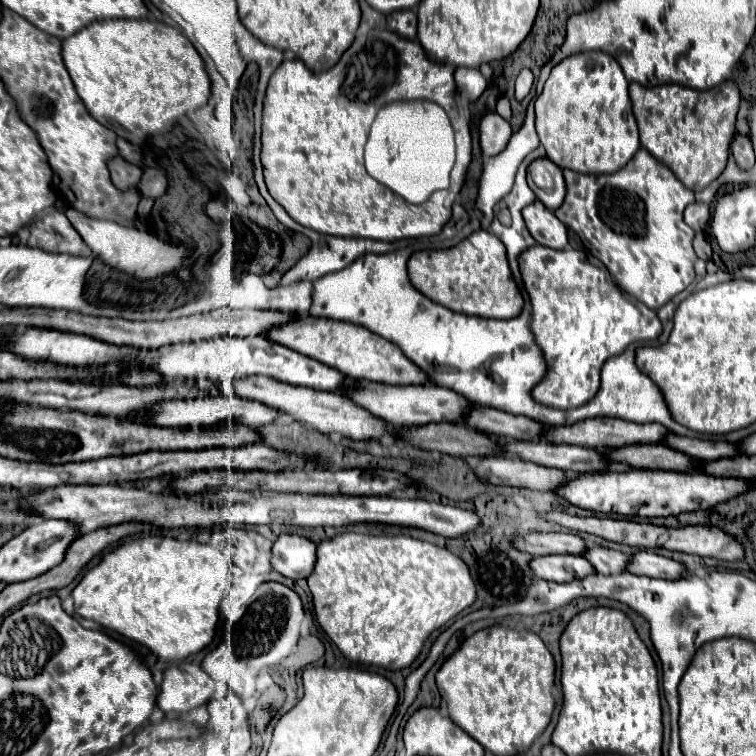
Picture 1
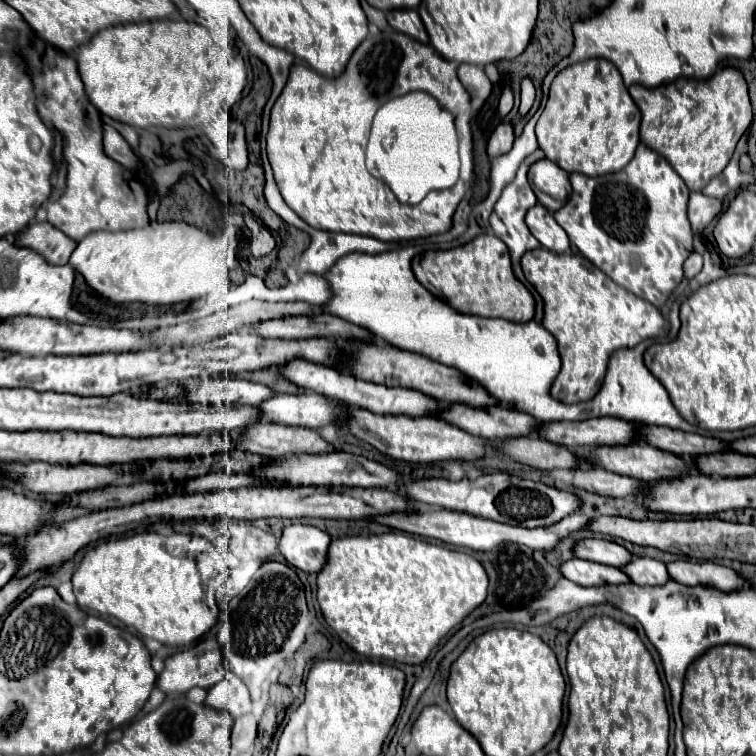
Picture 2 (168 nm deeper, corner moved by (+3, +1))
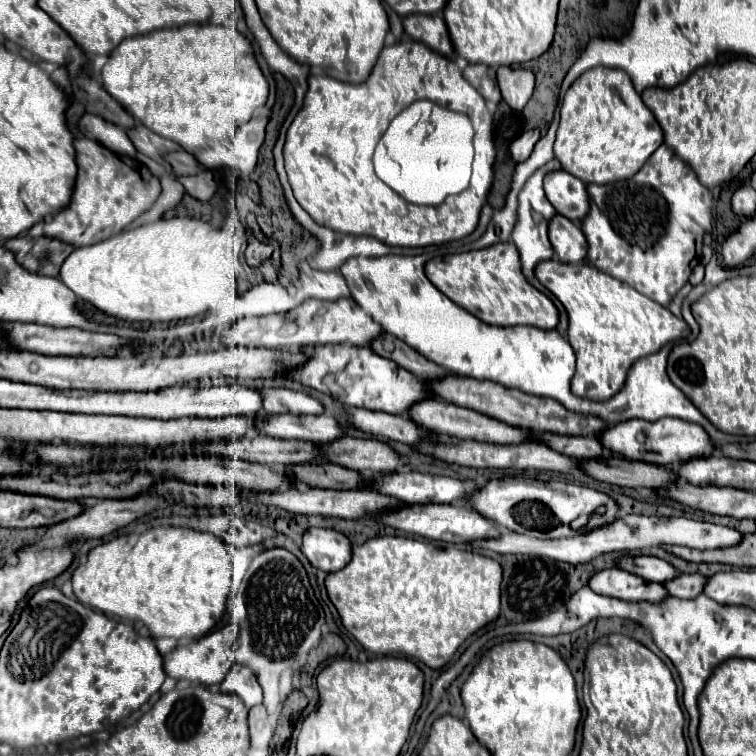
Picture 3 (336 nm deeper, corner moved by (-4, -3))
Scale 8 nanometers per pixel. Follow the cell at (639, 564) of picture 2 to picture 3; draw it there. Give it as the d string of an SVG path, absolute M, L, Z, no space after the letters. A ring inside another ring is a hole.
M682 574L682 576L678 576L678 580L674 580L674 584L666 584L666 586L670 588L672 596L692 600L702 594L702 590L706 586L706 578L700 574Z

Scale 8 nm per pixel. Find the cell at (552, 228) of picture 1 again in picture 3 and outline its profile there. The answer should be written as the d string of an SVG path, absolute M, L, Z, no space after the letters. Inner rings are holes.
M560 214L550 222L550 242L560 262L576 264L586 258L588 244L582 228Z

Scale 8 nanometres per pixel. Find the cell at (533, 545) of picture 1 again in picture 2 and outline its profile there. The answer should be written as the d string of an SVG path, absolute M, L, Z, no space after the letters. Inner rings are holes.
M603 538L577 540L573 544L573 554L577 558L607 564L607 566L615 566L615 568L627 564L627 560L633 558L633 554L629 554L623 546L619 546L615 542L609 542L609 540L603 540Z

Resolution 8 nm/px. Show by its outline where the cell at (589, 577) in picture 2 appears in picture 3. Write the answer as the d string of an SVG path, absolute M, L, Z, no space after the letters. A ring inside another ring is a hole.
M610 568L594 574L590 580L590 588L598 594L606 594L626 602L660 604L662 600L670 598L664 584L642 580L636 574L630 574L622 568Z

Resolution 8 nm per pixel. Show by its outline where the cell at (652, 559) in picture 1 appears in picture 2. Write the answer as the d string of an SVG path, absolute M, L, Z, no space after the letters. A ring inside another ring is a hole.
M675 560L667 564L669 578L685 586L713 586L719 590L735 590L745 582L731 570L713 562L689 562Z

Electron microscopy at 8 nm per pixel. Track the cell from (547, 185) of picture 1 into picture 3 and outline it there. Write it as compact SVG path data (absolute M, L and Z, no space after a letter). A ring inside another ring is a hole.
M564 170L550 172L550 176L546 176L546 196L556 212L572 222L580 222L590 210L586 184Z

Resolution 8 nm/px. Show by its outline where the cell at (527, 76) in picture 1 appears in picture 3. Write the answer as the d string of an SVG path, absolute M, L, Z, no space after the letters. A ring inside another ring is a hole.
M500 66L498 84L500 84L502 96L508 102L508 106L514 110L522 110L534 92L534 74L524 68Z

